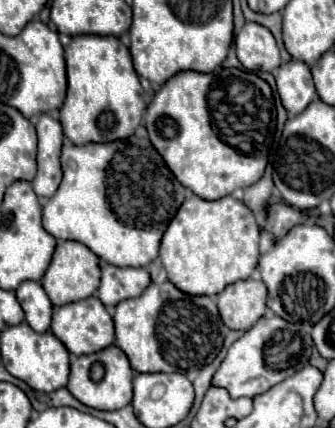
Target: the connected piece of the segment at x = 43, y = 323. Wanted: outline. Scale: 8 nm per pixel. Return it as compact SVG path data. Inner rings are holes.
M24 281L16 289L16 297L26 313L28 325L36 333L44 333L50 329L52 319L52 303L48 301L48 295L44 293L42 285L38 281Z

